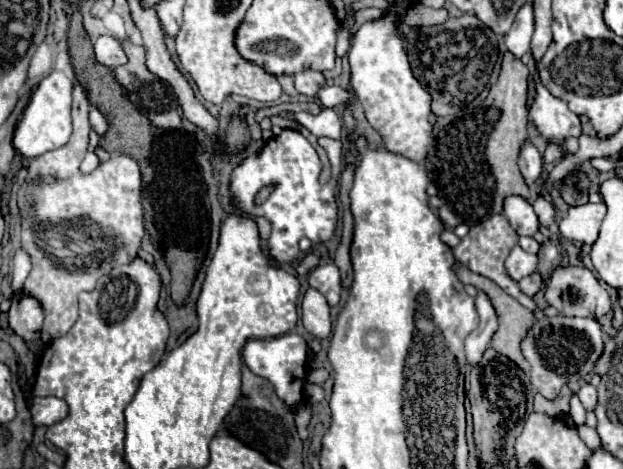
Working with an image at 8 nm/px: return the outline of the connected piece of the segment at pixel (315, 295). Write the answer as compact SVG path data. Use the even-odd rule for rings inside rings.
M308 289L302 299L302 321L304 327L318 339L328 337L330 333L330 307L324 295L318 289Z

